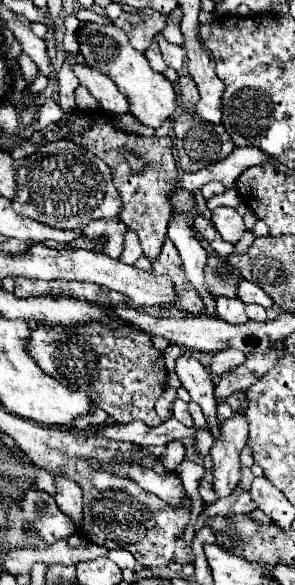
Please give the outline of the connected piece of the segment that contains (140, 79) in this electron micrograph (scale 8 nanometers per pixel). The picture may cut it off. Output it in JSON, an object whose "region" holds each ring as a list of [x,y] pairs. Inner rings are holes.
{"region":[[[87,23],[81,31],[81,53],[91,63],[91,67],[99,69],[103,75],[107,75],[119,91],[129,101],[129,111],[147,127],[161,127],[167,119],[175,117],[177,111],[177,95],[171,85],[161,73],[155,73],[149,67],[149,61],[143,53],[137,53],[137,49],[131,47],[129,37],[115,25],[93,25]]]}

